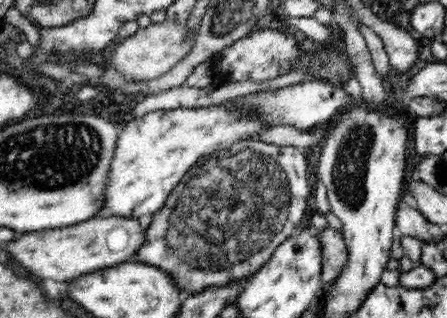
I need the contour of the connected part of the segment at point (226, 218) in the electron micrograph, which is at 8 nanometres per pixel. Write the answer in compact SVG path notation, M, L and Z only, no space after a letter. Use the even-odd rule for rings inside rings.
M241 139L227 149L203 155L171 189L165 205L153 213L145 229L145 241L131 255L130 261L161 268L173 278L184 297L200 294L207 288L241 283L257 273L277 247L291 237L306 209L312 205L313 186L309 185L305 150L301 146L279 146L256 139Z

